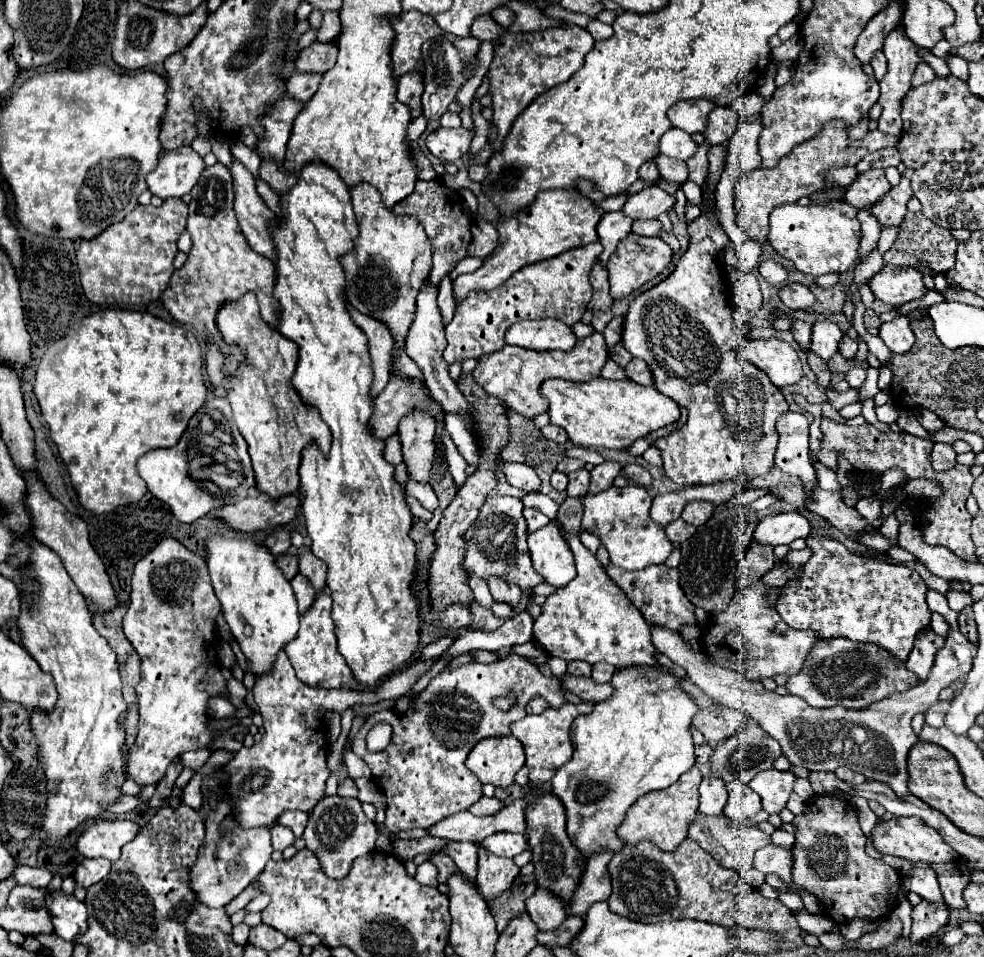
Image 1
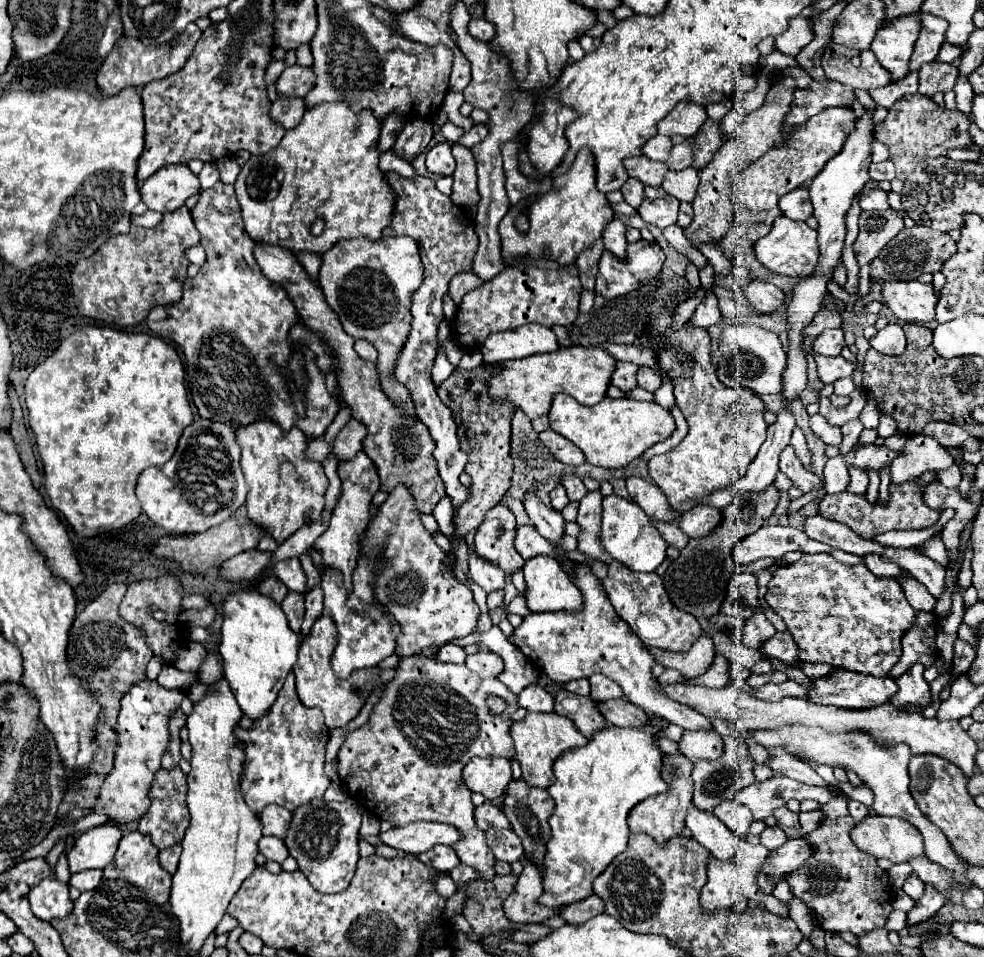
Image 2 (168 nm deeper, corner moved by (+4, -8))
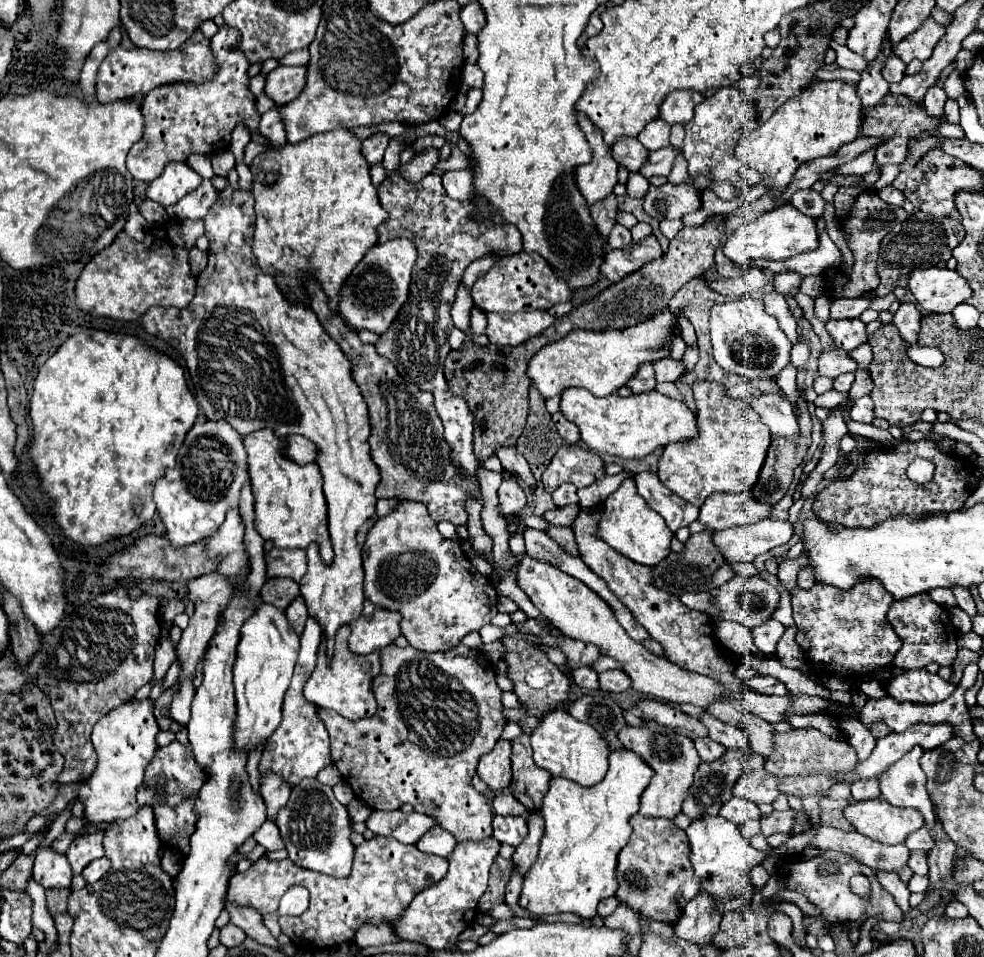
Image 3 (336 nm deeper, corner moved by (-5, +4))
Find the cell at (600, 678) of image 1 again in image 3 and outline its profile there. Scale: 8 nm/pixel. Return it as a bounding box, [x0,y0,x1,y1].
[598,670,632,692]

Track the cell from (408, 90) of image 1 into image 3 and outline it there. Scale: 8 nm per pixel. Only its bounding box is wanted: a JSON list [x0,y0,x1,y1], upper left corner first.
[362,132,390,164]

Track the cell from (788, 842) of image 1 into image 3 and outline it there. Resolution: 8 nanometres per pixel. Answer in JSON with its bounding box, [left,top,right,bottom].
[762,810,794,836]

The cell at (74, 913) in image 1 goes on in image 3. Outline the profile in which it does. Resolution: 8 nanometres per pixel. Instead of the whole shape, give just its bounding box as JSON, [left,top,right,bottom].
[34,848,72,890]

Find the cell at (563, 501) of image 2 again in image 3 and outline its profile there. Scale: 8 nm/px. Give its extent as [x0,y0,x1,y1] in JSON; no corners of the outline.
[552,484,578,506]

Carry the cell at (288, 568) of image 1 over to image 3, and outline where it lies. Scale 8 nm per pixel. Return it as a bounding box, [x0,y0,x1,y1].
[260,578,300,608]

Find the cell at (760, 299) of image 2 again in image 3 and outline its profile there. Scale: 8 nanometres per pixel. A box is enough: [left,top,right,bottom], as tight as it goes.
[708,268,768,298]

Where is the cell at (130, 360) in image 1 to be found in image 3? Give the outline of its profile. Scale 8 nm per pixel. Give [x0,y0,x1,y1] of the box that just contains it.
[30,328,198,546]

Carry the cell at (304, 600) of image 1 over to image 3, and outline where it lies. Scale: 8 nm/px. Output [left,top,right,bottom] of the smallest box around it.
[286,596,308,634]

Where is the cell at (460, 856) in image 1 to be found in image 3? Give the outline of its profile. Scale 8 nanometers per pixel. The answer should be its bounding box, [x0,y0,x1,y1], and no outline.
[416,828,456,856]

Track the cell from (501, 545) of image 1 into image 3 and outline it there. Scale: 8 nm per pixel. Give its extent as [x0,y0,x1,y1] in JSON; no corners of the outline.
[498,474,526,520]

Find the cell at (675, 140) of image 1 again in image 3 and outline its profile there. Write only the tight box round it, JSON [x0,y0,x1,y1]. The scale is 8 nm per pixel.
[638,120,670,150]

